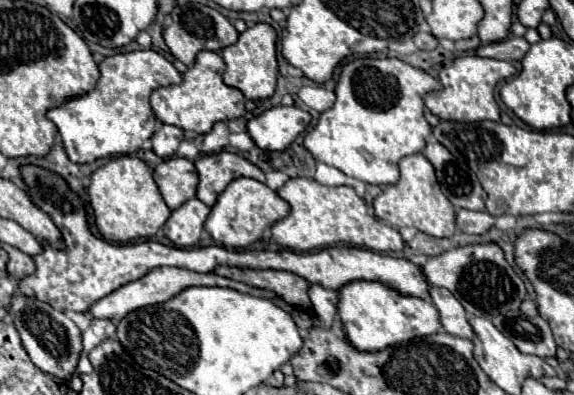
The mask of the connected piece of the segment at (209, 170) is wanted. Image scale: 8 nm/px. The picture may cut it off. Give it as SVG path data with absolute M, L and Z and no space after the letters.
M229 150L197 158L195 168L199 176L197 198L207 206L213 206L217 196L235 178L245 176L245 178L255 178L259 182L265 182L265 174L255 164Z

